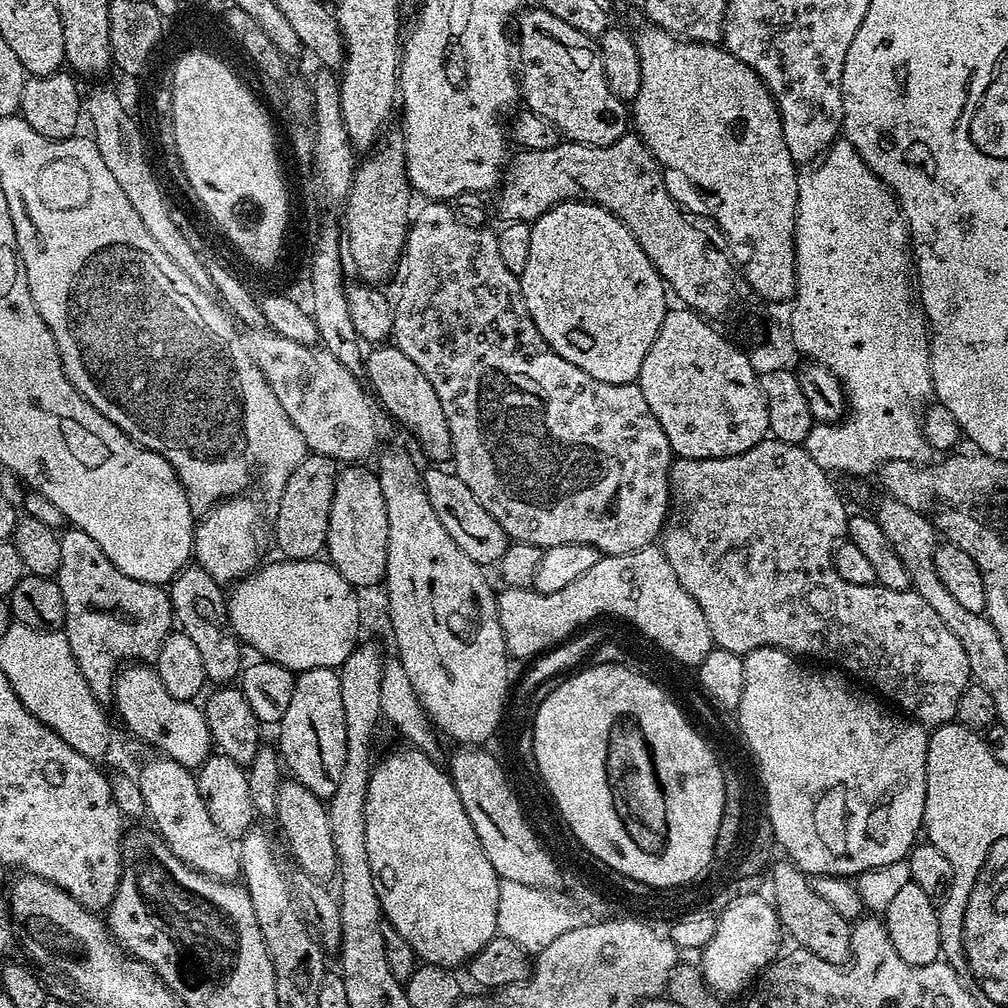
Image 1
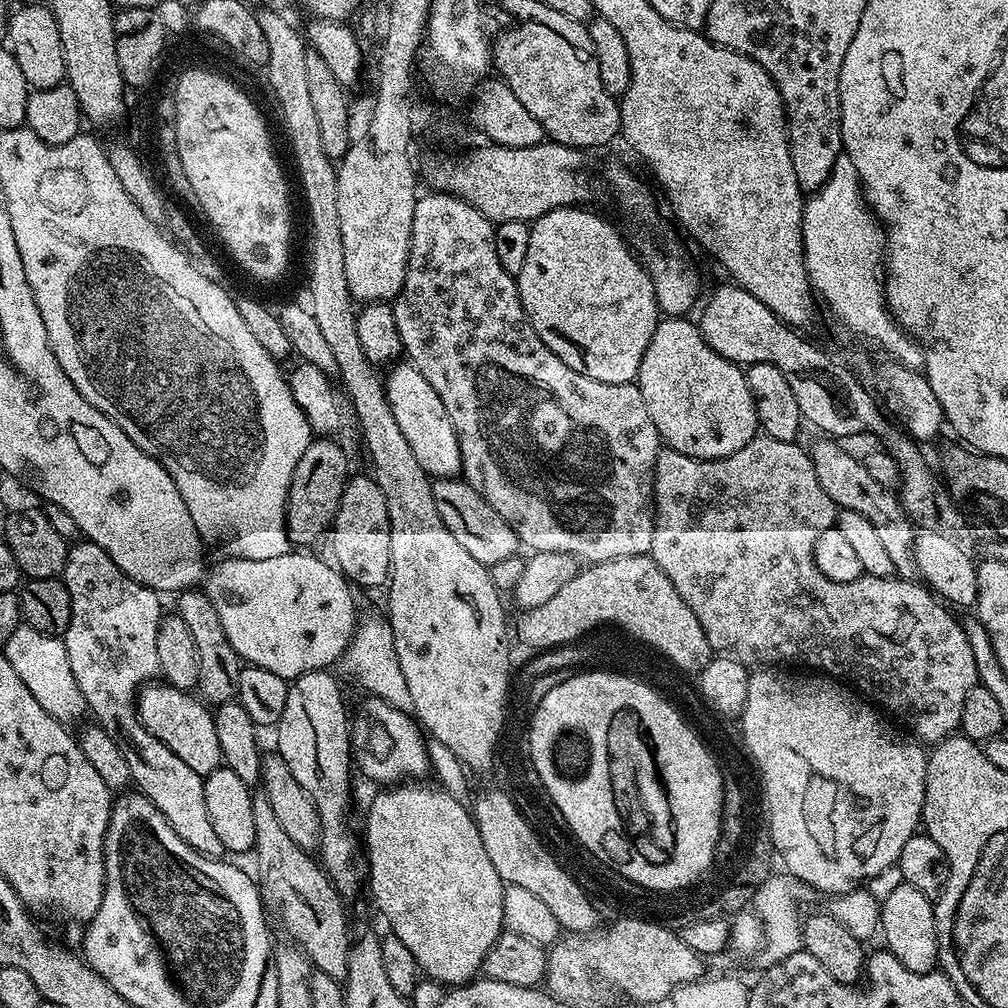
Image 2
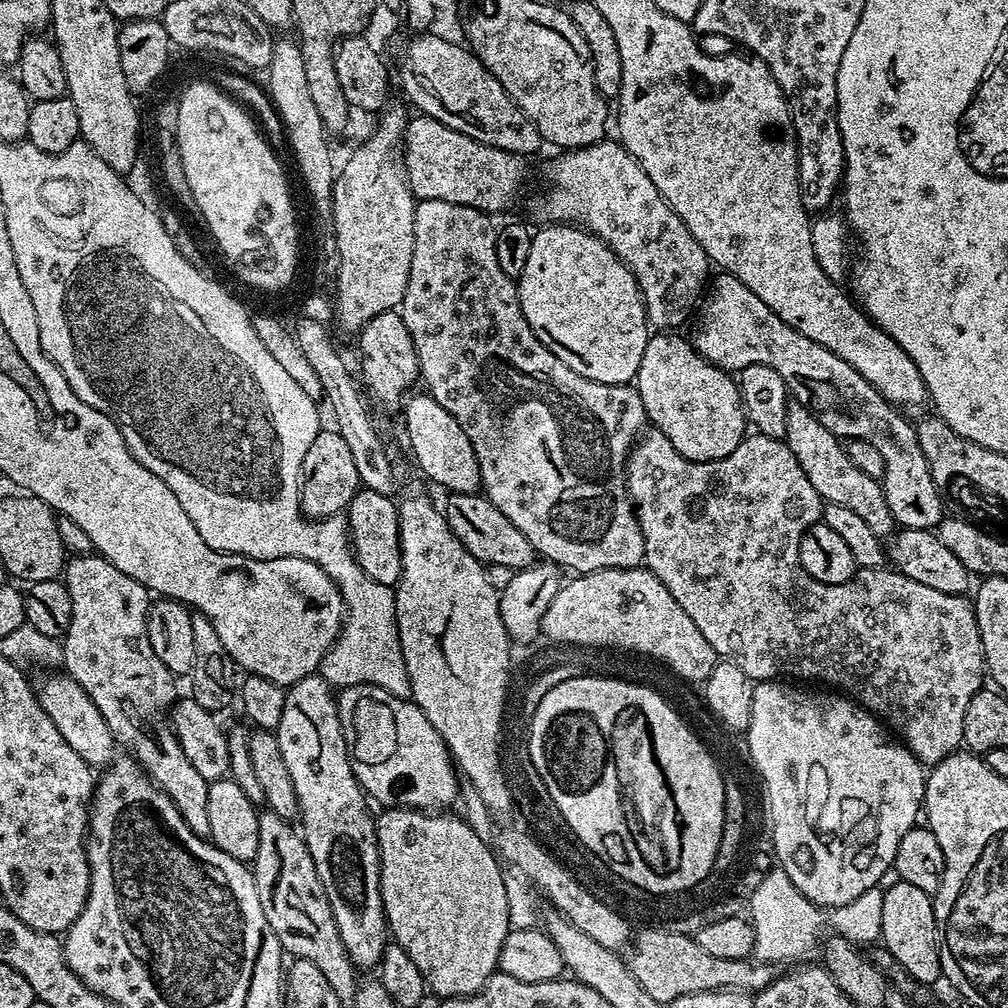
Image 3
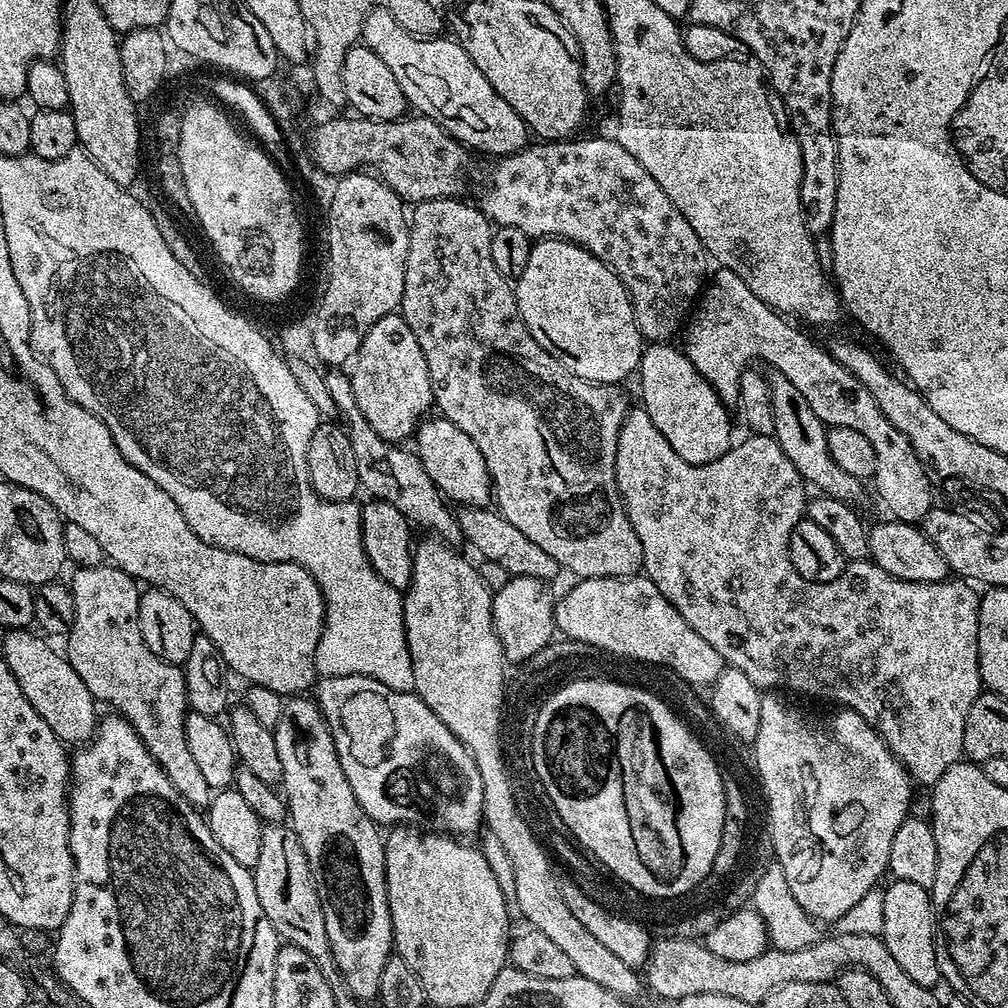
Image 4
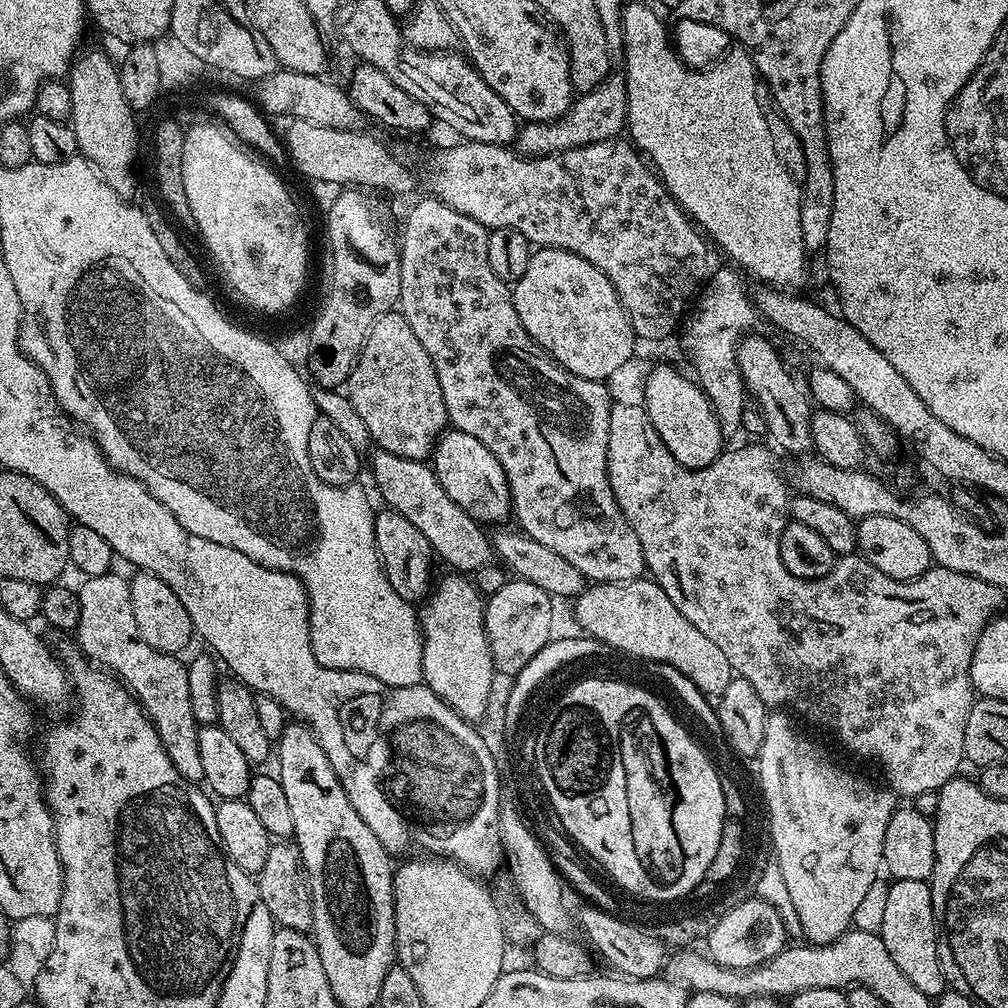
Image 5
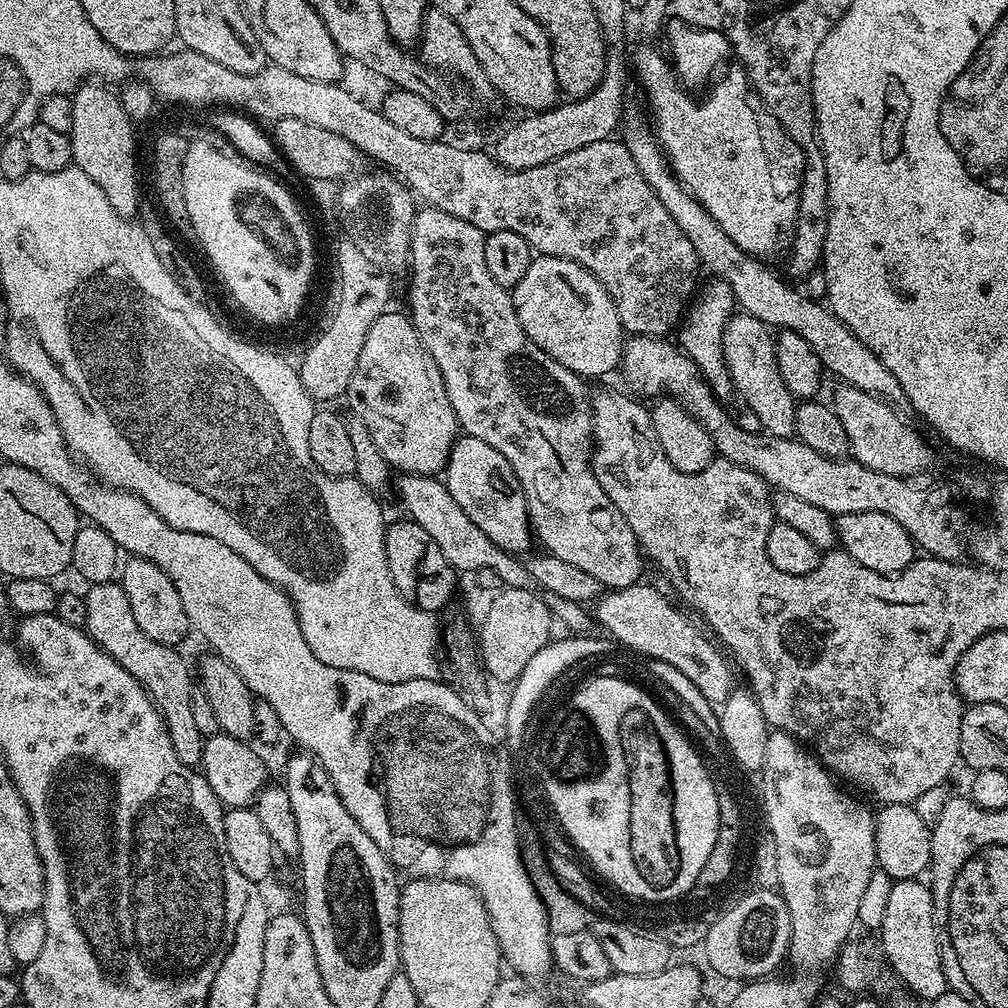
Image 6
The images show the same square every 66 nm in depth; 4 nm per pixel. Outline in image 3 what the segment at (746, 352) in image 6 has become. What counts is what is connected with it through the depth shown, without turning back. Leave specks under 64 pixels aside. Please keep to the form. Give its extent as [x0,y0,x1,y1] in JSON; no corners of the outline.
[783,402,897,538]

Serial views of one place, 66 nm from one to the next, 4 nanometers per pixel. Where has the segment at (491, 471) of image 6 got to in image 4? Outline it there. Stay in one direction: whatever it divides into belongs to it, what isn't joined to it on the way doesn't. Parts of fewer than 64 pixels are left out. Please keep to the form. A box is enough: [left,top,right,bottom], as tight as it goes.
[414,418,493,507]

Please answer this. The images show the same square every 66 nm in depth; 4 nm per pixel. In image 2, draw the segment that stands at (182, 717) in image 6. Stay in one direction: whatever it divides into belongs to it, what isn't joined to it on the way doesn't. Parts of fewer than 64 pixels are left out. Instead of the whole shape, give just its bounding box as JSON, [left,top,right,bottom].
[62,538,225,857]

